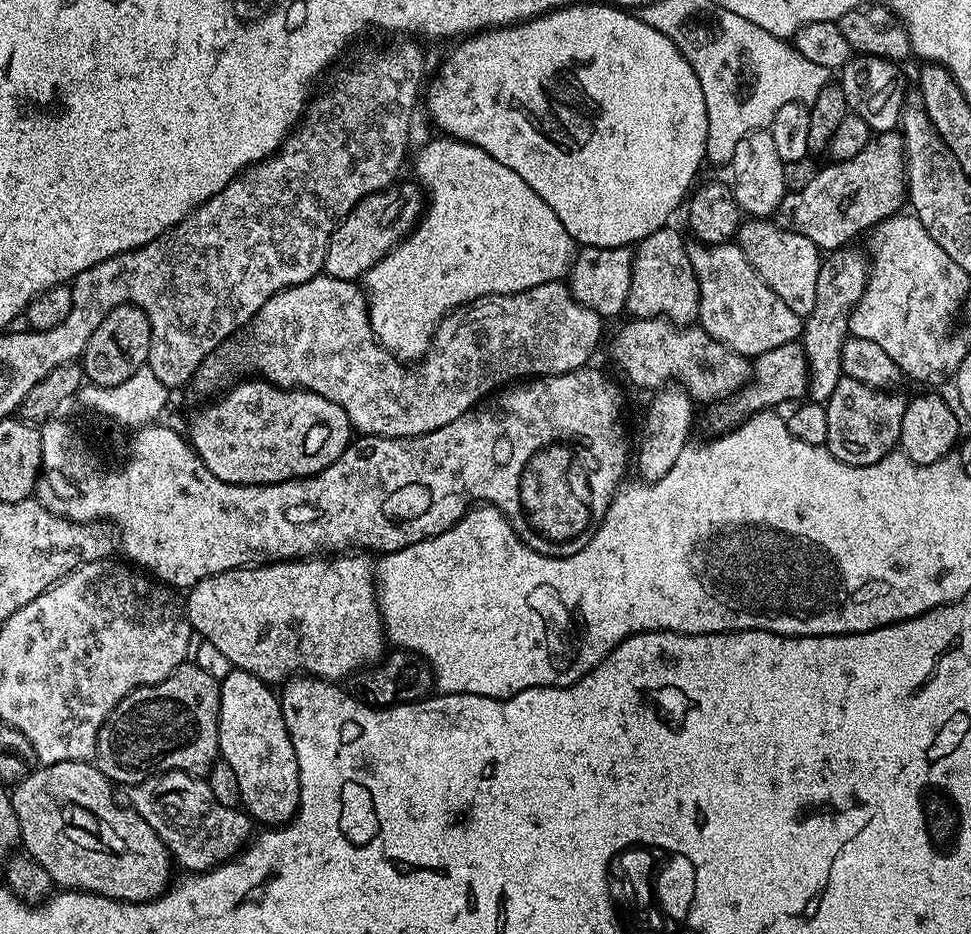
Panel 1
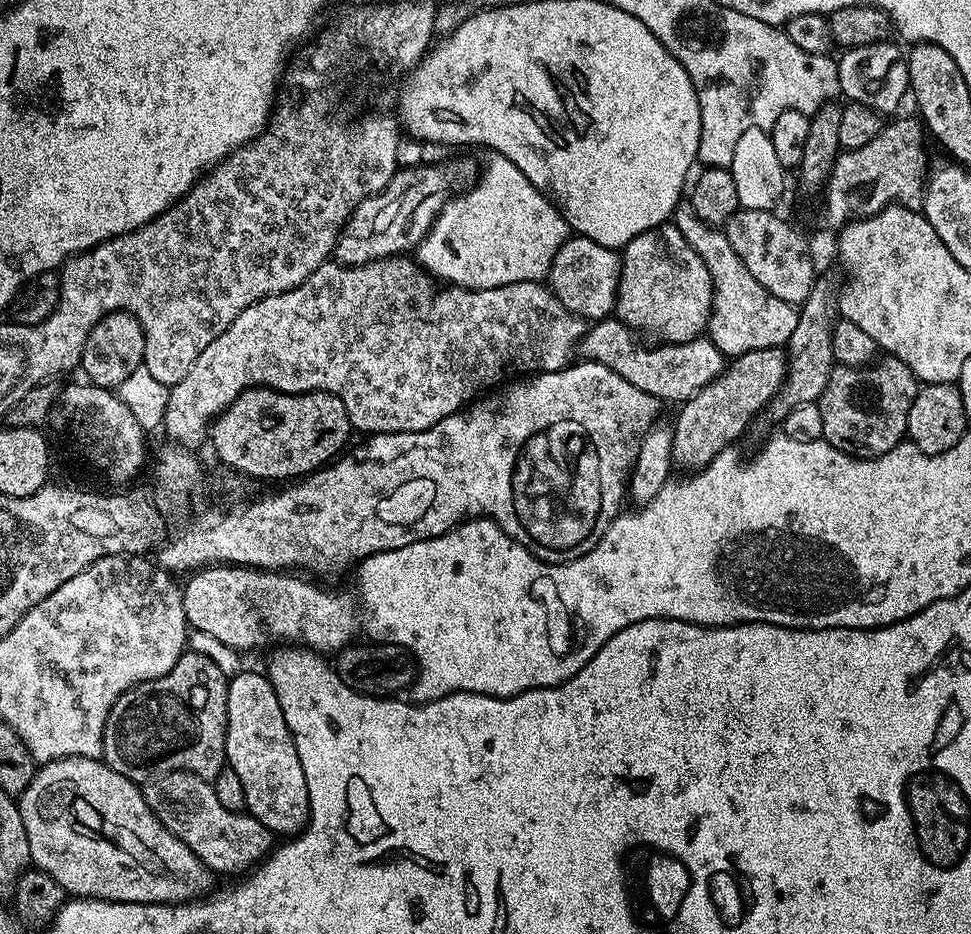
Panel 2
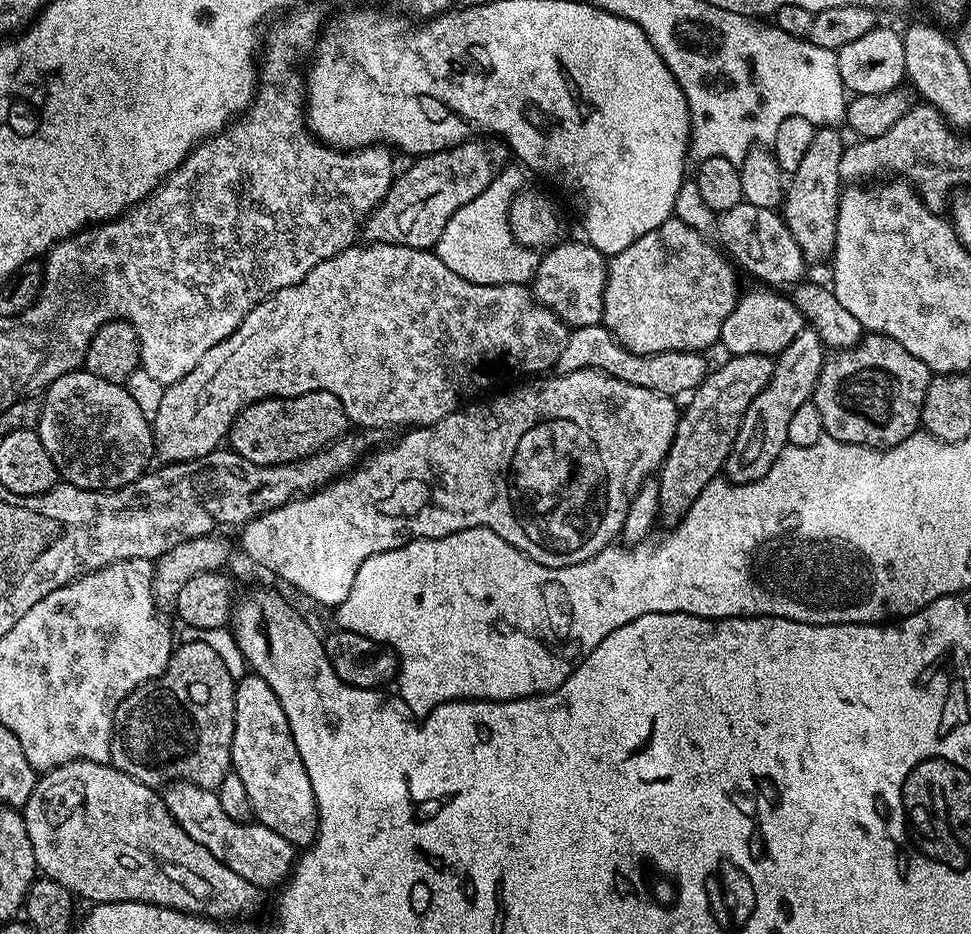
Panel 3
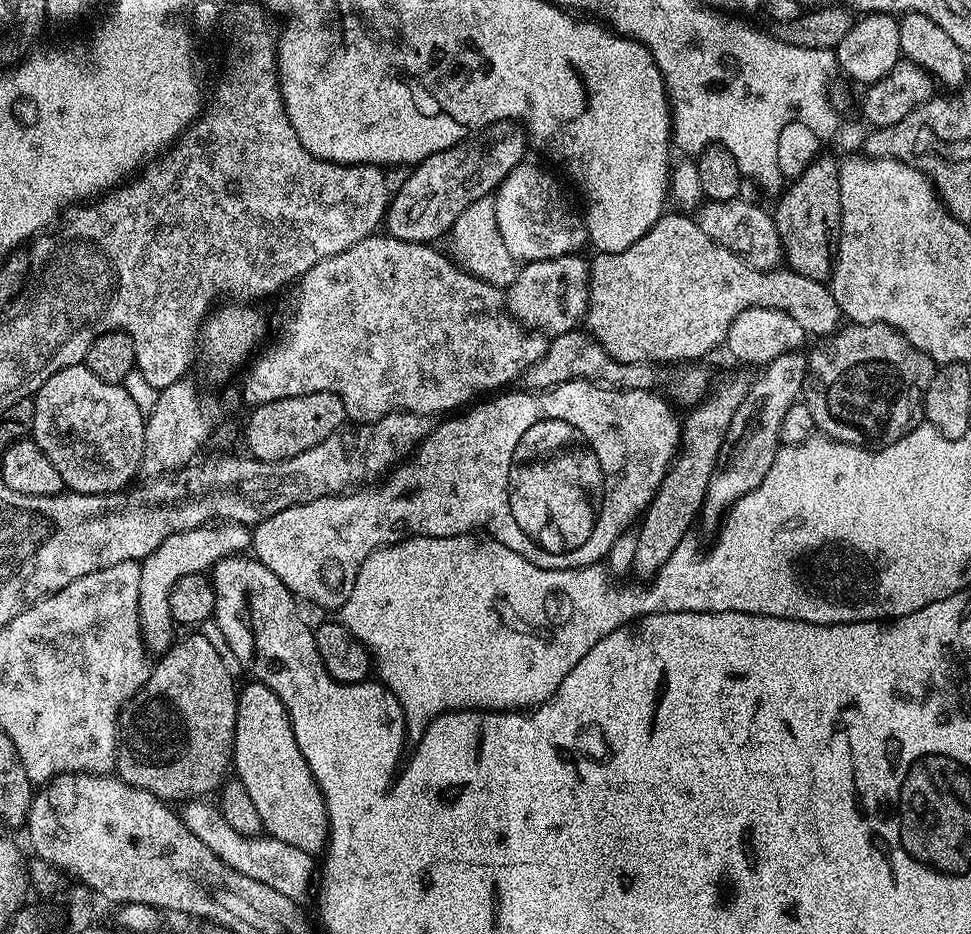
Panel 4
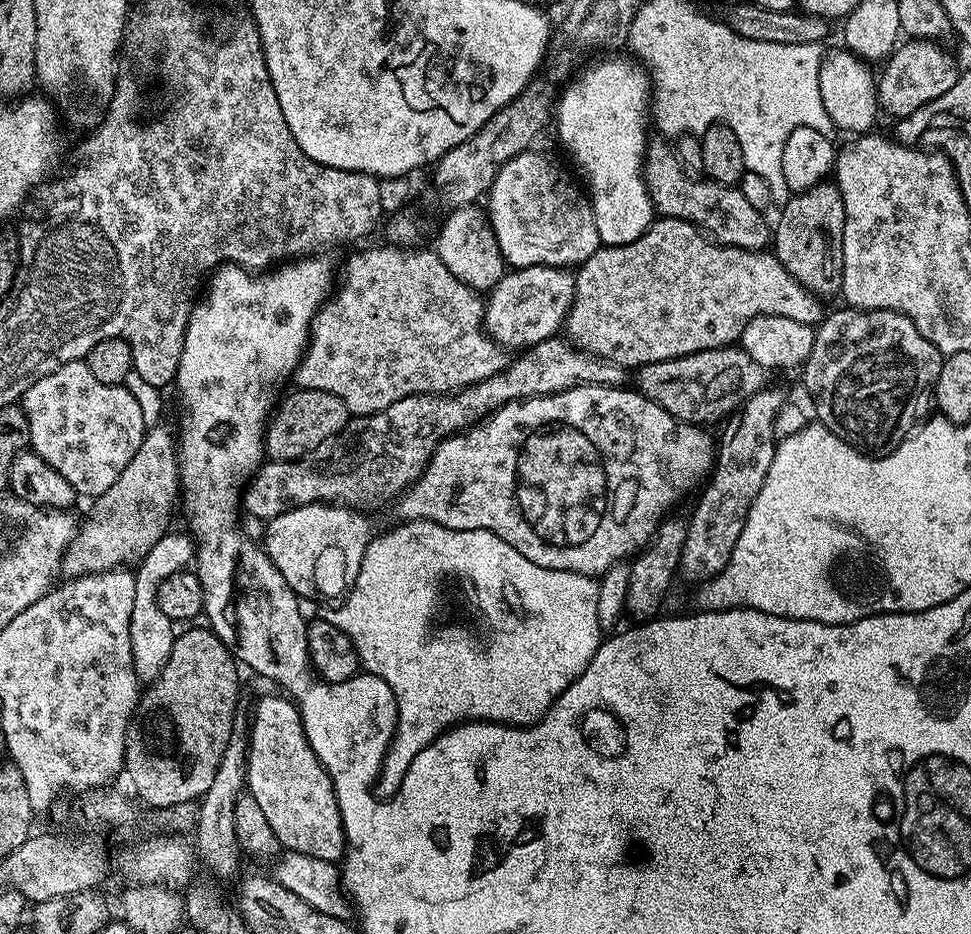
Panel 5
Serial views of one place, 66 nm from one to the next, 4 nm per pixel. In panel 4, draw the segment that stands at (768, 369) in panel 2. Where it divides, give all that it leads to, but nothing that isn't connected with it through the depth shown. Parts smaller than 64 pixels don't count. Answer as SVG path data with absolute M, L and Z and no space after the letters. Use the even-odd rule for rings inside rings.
M744 372L726 373L724 381L717 388L715 385L714 391L695 405L688 417L683 417L680 450L638 524L638 550L635 551L631 569L640 575L637 577L655 576L656 571L668 561L670 554L674 554L674 550L678 550L681 542L691 533L688 531L696 515L699 517L703 513L706 490L716 469L726 430L730 430L734 410L738 410L738 406L742 406L742 398L746 398L749 383L750 376Z

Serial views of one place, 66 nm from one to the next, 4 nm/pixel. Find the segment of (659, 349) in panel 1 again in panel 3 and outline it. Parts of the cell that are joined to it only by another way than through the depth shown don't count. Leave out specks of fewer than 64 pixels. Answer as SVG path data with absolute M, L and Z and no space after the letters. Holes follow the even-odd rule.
M599 323L569 331L566 346L562 346L562 354L558 354L555 371L565 376L589 368L595 372L604 372L622 382L630 382L630 386L646 386L646 390L680 398L680 395L683 397L691 394L708 375L710 364L704 358L699 352L659 352L649 356L634 354L618 342L618 338L609 328Z

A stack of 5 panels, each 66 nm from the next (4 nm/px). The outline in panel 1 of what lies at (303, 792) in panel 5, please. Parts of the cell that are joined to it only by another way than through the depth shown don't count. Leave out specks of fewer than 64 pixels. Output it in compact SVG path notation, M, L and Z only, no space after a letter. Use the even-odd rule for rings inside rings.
M241 668L228 670L220 680L218 742L220 756L234 769L238 778L243 811L247 812L253 821L261 820L264 826L288 823L300 805L300 760L296 757L292 745L291 731L284 721L284 710L279 695L265 681Z

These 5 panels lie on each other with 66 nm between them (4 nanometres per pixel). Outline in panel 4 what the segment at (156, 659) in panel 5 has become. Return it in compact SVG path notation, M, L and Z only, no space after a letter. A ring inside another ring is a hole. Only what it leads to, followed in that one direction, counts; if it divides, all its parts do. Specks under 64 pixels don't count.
M220 522L215 526L201 526L194 530L182 530L178 534L170 534L170 538L166 538L166 542L158 546L158 550L151 552L145 560L139 561L142 570L141 583L138 585L140 632L144 635L144 647L149 653L163 654L174 643L170 594L178 578L186 578L186 574L207 573L215 568L223 556L244 554L251 547L252 528L249 525Z

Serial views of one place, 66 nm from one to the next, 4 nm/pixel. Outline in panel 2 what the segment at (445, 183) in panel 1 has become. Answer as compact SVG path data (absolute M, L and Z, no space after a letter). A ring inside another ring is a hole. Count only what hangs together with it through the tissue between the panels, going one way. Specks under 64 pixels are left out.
M495 154L489 157L488 165L485 168L483 165L476 183L445 204L432 223L428 237L415 249L415 259L419 267L437 281L451 282L458 288L497 288L503 284L527 280L543 281L552 268L558 250L570 235L564 213L534 187L530 178L526 178L526 174L522 174L522 170L518 170L510 158Z

